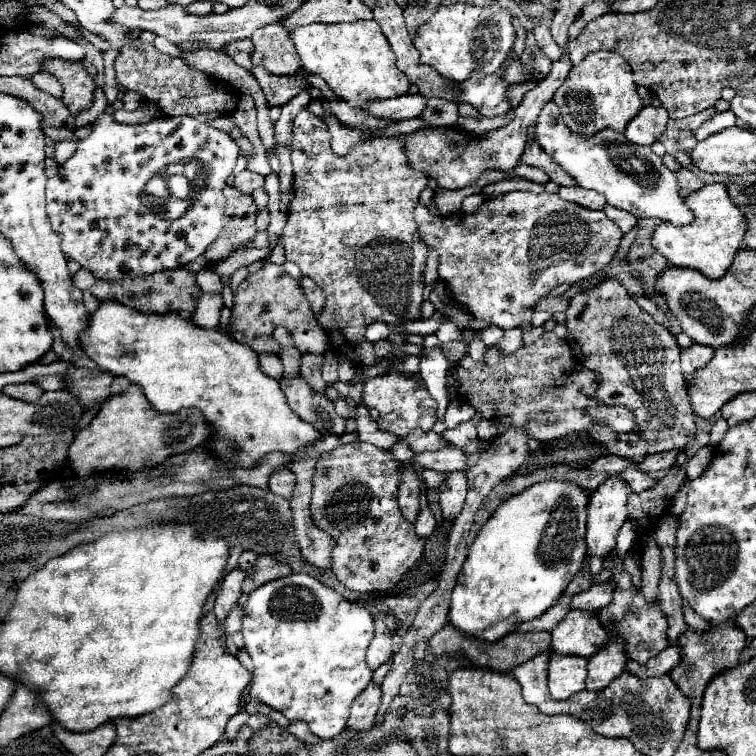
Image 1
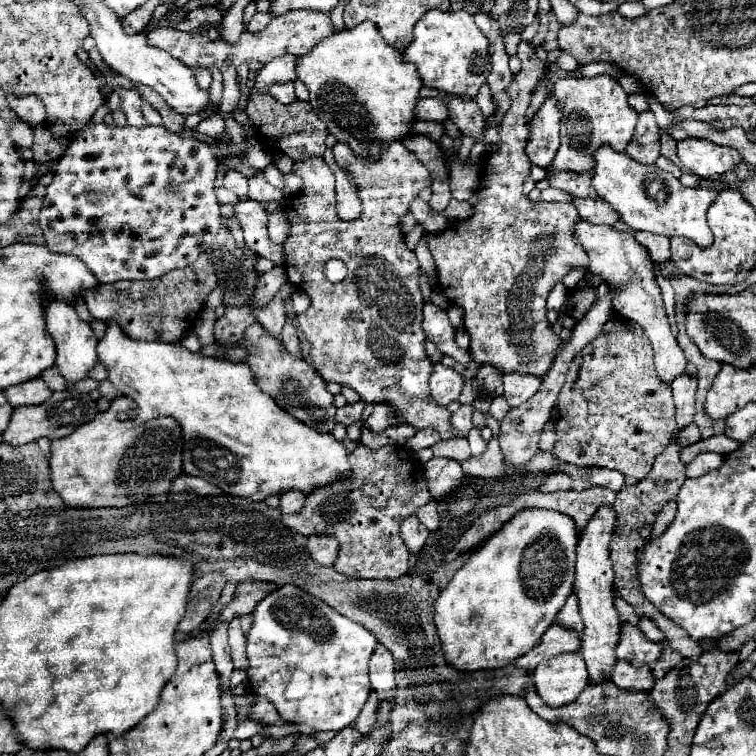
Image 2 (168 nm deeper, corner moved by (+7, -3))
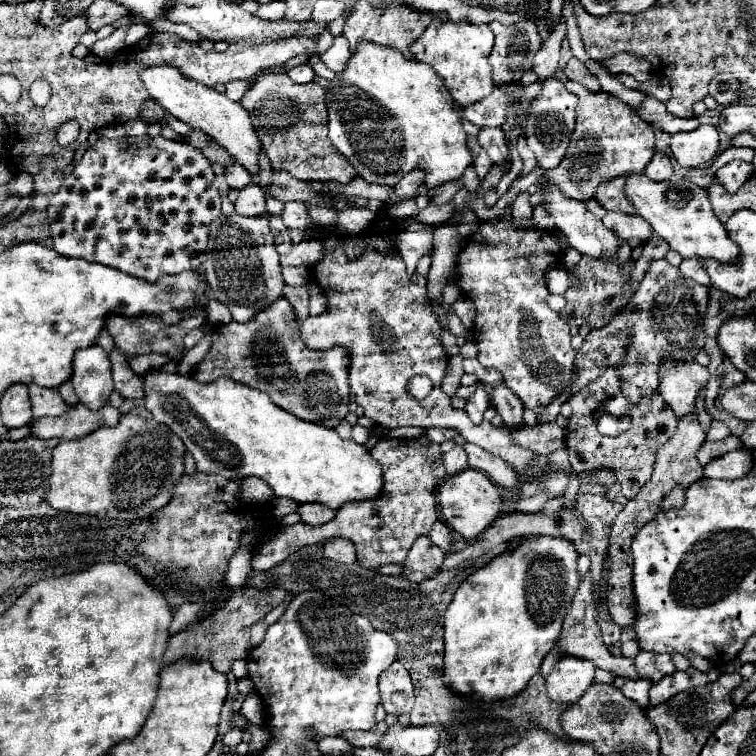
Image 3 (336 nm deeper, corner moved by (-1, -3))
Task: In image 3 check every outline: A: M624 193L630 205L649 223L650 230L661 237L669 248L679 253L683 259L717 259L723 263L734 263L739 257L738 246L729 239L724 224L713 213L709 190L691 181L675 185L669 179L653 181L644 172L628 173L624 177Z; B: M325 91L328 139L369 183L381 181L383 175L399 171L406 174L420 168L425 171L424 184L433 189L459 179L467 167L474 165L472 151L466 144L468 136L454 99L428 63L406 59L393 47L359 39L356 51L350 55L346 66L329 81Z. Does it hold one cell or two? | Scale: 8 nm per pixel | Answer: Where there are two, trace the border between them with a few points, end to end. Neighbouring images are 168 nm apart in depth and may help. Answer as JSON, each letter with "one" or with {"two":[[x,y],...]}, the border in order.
{"A":"one","B":"one"}

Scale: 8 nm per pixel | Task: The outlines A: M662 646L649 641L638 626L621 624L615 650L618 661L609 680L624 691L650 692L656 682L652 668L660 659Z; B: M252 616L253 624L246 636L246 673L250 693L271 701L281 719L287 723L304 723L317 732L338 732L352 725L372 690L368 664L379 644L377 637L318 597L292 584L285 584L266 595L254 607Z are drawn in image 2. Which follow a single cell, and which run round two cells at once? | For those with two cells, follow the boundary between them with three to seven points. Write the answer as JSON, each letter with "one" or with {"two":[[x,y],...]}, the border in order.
{"A":{"two":[[618,660],[622,659],[636,665],[648,665],[651,668]]},"B":"one"}

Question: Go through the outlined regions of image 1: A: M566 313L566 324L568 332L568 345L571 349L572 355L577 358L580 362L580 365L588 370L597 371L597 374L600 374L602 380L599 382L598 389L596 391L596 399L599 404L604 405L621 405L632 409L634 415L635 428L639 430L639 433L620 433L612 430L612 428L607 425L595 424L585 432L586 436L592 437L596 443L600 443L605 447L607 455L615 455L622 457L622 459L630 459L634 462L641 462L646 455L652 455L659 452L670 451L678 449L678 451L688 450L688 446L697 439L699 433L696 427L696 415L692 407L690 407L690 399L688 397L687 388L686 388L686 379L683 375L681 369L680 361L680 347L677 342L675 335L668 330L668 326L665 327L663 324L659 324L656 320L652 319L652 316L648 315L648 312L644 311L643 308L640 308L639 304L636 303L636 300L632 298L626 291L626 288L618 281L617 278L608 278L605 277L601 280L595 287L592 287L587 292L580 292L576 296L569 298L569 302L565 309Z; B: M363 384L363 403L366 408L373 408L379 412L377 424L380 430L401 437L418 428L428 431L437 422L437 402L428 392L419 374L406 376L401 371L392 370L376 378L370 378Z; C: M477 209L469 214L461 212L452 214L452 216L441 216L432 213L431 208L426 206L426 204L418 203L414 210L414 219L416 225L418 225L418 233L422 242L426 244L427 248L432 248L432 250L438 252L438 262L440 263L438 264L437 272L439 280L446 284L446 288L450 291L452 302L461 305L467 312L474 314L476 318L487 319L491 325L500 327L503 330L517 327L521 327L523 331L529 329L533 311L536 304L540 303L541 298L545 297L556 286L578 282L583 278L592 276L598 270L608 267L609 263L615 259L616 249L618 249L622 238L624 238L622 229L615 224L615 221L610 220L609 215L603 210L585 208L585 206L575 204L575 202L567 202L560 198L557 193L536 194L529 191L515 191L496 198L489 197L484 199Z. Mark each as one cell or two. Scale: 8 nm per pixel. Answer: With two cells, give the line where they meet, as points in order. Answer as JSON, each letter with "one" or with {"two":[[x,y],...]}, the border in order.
{"A":"one","B":"one","C":"one"}

